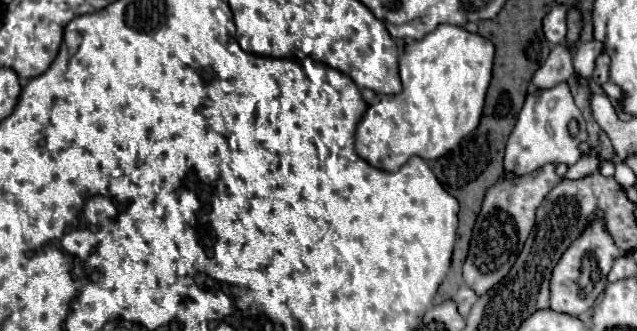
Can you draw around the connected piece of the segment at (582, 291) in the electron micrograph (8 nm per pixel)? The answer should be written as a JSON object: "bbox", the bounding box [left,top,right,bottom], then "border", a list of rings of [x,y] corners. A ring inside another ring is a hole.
{"bbox":[550,219,620,315],"border":[[[592,219],[588,227],[582,229],[580,237],[576,237],[570,247],[564,251],[560,261],[556,263],[550,277],[550,307],[558,313],[580,315],[588,311],[598,295],[606,289],[606,275],[612,269],[616,257],[620,257],[620,249],[610,237],[604,219]]]}

